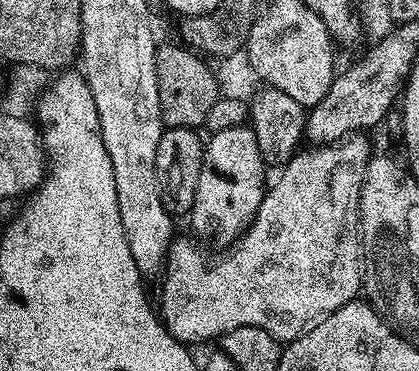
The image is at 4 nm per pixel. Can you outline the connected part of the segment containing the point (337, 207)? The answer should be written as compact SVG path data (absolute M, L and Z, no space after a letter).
M347 140L344 141L342 144L323 144L320 145L318 148L311 148L315 150L305 151L306 149L304 149L302 152L296 152L292 154L291 159L289 159L289 161L287 161L287 163L282 167L282 169L280 169L283 171L280 172L279 179L277 179L276 182L274 179L274 181L272 181L270 185L266 187L263 199L261 200L261 208L257 212L257 216L255 217L255 219L251 221L251 226L243 233L242 238L240 238L234 246L230 247L230 249L228 249L226 253L224 253L227 255L225 255L224 258L221 259L220 262L212 268L212 270L199 270L199 254L191 246L185 247L184 250L176 256L175 267L173 267L172 270L168 272L167 283L165 283L163 286L163 310L161 309L161 321L163 325L167 327L167 331L169 331L169 333L178 340L178 342L182 342L184 344L192 344L191 342L207 342L210 340L210 338L215 338L215 340L219 340L222 339L225 332L241 326L256 326L257 328L265 328L265 332L269 332L274 338L278 338L280 340L290 340L296 338L298 334L302 334L308 326L318 322L319 319L324 318L326 314L332 314L334 310L336 310L337 308L341 308L341 304L356 301L357 295L360 293L363 279L365 277L365 274L355 274L355 239L361 236L361 227L359 225L359 194L363 191L363 174L367 170L367 160L369 154L368 151L363 151L363 146L361 143L351 141L355 140Z

